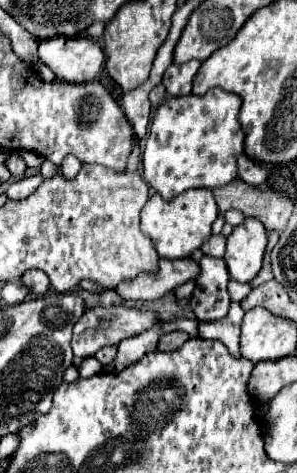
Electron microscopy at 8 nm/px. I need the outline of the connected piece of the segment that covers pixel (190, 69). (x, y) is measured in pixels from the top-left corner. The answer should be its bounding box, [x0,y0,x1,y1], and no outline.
[163,61,199,95]

